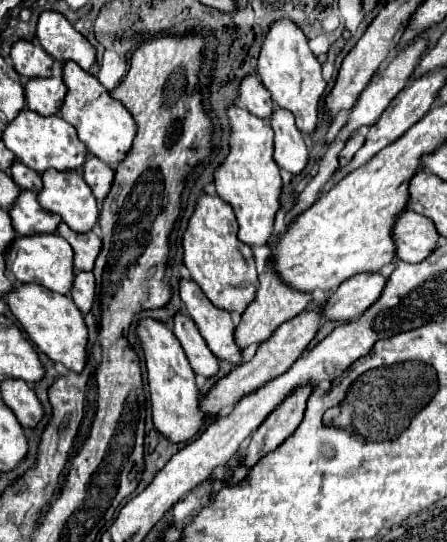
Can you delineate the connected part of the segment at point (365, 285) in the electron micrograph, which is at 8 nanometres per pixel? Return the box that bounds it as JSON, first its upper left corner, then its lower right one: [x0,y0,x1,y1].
[324,273,386,321]

